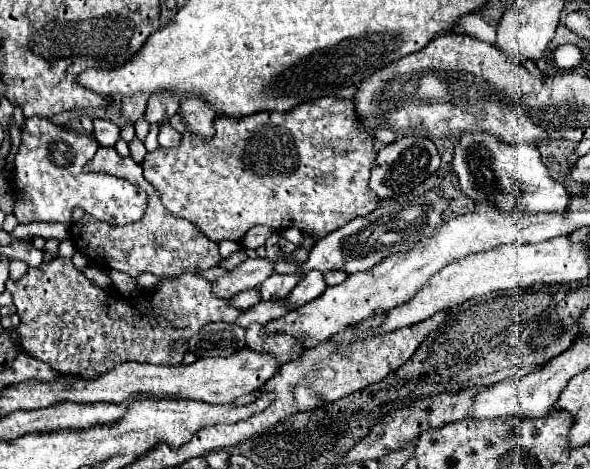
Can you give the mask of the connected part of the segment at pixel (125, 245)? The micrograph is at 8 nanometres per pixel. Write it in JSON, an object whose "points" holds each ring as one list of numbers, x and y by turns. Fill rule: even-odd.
{"points":[[99,148,93,160,83,168,87,172,105,172,117,178,125,178,131,184,141,186,147,192,147,210,141,220,127,224,127,226,111,226,107,222,95,220,93,216,85,214,79,222,71,226,69,238,73,240,77,252,81,252,89,264,99,266,103,270,121,270,129,276,139,276,141,272,151,272,159,278,179,276,183,272,199,272,217,266,223,258,217,250,217,244,207,240,191,222,171,216,165,206,159,202,159,194,155,188,143,178,143,168,133,162,131,156,119,156,115,148]]}

